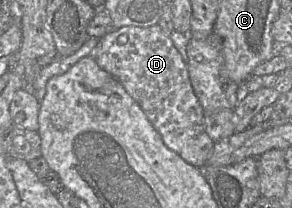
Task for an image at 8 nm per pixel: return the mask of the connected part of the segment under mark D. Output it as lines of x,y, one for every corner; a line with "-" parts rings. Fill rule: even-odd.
158,24
150,27
123,26
114,29
99,39
90,56
101,69
119,81
138,103
169,149
176,152
187,163
199,169
205,167
215,143
206,132
203,109
191,85
188,66
170,37

